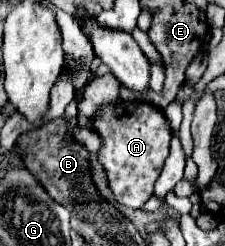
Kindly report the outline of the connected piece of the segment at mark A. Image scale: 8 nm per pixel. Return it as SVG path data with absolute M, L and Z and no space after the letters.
M117 103L95 113L95 131L103 137L99 161L107 171L109 185L119 203L141 209L153 195L153 185L161 173L161 165L169 155L171 131L161 111L147 103Z

